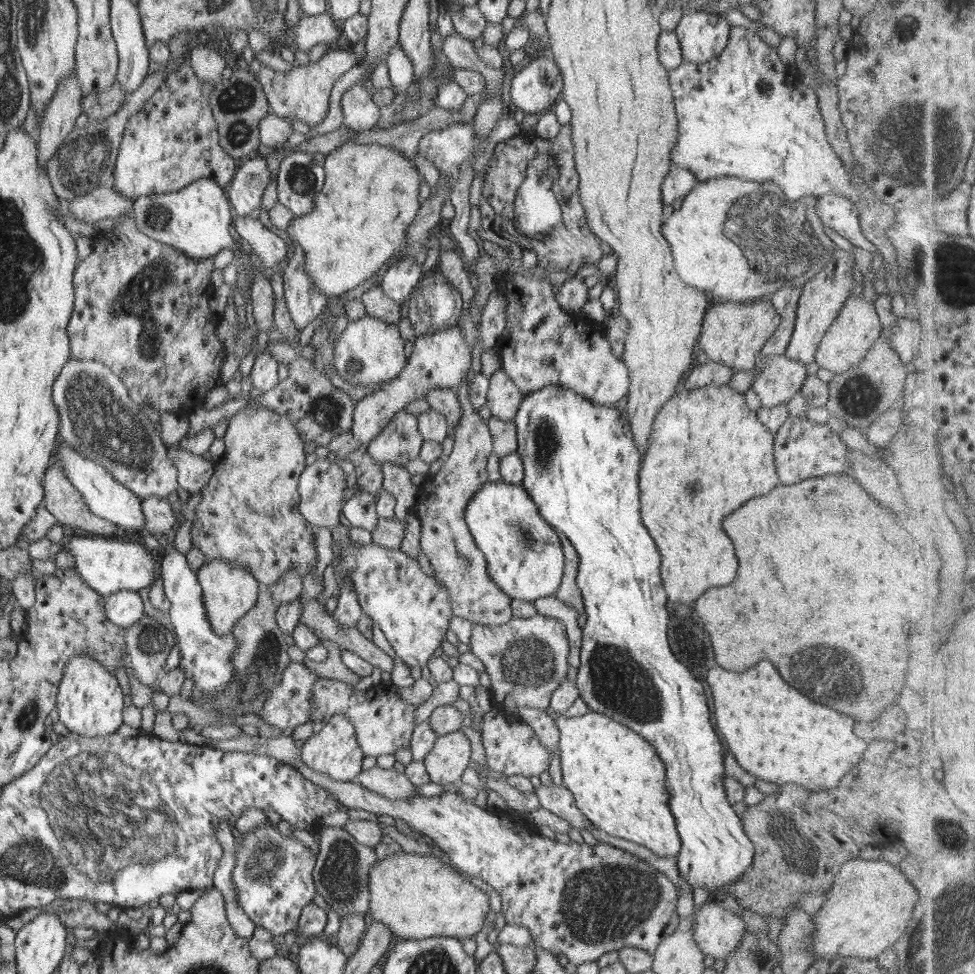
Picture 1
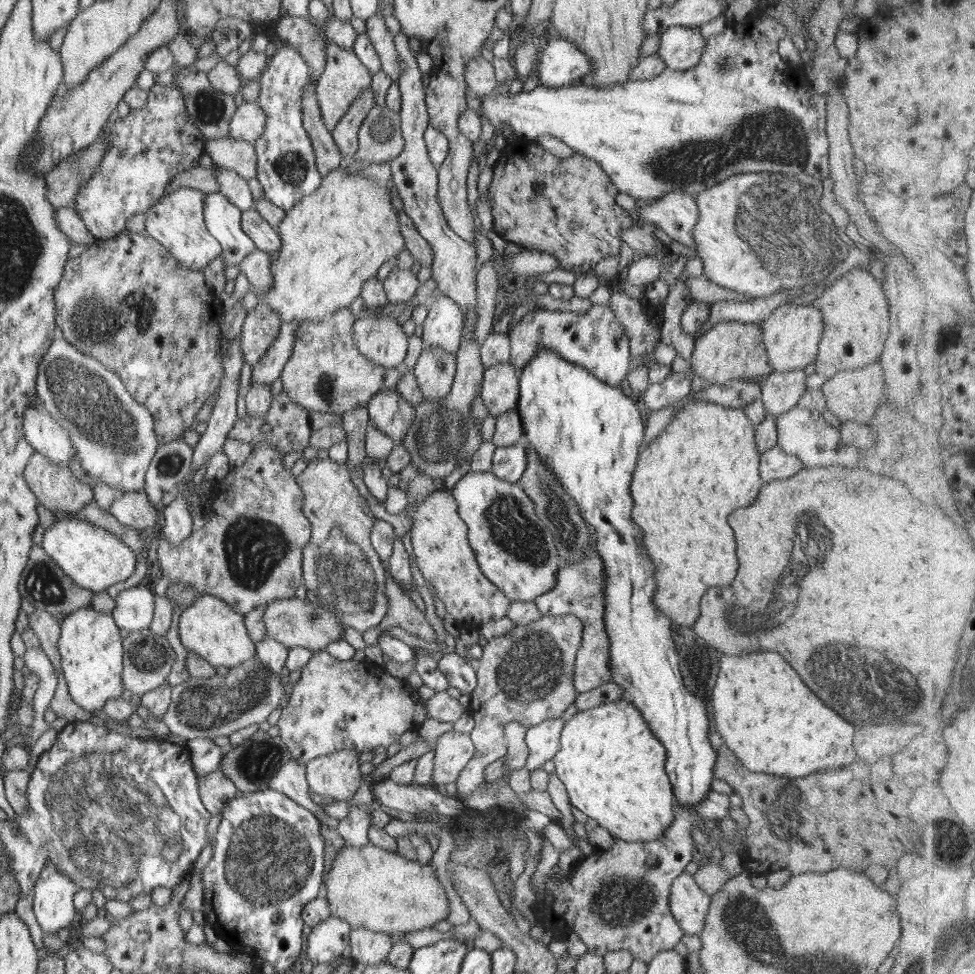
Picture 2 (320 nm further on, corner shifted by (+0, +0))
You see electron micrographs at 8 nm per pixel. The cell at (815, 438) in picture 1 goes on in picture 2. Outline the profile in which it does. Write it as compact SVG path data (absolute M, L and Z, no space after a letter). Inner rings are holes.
M777 444L760 453L758 462L759 476L763 483L777 479L788 479L803 467L793 454L786 454Z

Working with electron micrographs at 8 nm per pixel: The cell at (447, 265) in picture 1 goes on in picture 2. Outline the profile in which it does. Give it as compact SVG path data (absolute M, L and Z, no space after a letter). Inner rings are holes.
M387 179L385 188L387 190L387 195L390 196L389 202L393 205L393 211L395 211L398 229L401 233L401 236L404 238L405 249L408 250L410 256L417 261L421 266L431 266L431 260L433 260L433 253L429 249L429 245L425 242L424 238L419 236L419 233L416 231L416 227L413 226L409 217L402 210L401 200L399 200L399 195L397 191L389 190L392 188L392 180Z

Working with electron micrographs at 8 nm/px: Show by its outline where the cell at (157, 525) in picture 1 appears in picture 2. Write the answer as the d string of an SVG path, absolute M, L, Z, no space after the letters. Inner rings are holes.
M144 491L121 492L114 497L108 508L108 513L121 525L137 532L159 527L161 521L161 514L150 505Z

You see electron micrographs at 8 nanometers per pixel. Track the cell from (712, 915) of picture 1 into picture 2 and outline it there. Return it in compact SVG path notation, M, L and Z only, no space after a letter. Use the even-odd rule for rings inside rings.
M679 874L671 881L668 909L684 934L699 934L709 906L710 896L701 891L689 874Z

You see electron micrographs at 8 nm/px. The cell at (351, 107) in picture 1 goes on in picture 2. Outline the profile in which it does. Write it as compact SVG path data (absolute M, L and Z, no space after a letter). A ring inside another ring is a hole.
M376 104L365 115L356 137L358 147L351 159L368 162L371 169L399 156L404 145L398 114Z

